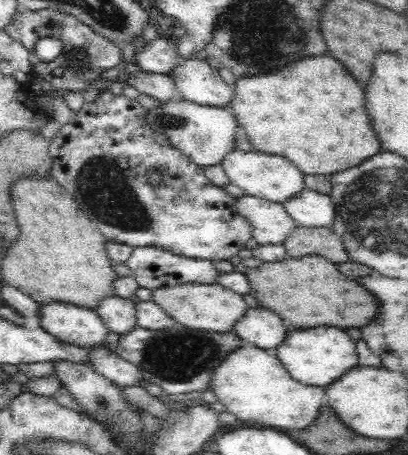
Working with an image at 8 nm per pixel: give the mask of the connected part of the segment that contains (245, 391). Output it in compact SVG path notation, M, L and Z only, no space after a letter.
M250 344L235 348L214 367L208 386L216 396L218 409L223 409L240 422L256 422L266 428L304 428L316 418L325 396L324 387L300 384L286 372L276 355Z

